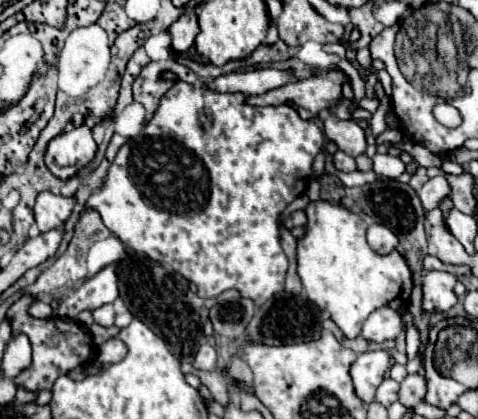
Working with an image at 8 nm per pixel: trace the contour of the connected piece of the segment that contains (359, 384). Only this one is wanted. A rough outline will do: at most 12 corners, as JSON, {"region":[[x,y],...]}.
{"region":[[387,351],[361,353],[349,369],[355,393],[371,403],[389,369]]}

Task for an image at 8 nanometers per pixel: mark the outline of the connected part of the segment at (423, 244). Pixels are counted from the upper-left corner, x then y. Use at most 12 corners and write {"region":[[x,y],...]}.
{"region":[[377,181],[361,207],[399,237],[397,251],[413,273],[409,313],[419,331],[419,357],[429,339],[423,311],[425,211],[403,183]]}

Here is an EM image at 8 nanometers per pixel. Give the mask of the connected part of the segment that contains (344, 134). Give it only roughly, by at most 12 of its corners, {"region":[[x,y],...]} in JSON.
{"region":[[325,121],[327,139],[351,157],[365,153],[357,121]]}

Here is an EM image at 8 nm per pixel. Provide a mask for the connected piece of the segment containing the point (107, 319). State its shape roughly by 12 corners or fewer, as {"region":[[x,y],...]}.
{"region":[[113,305],[95,309],[93,319],[103,327],[113,326]]}

